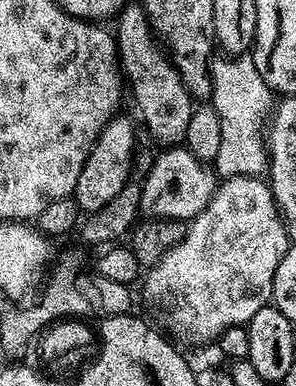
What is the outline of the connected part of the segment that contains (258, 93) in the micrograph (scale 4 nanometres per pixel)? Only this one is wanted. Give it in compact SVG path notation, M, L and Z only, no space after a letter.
M251 54L215 58L210 65L210 79L213 81L210 105L216 109L220 119L220 146L214 162L215 172L221 178L232 176L252 176L259 178L269 170L269 153L266 142L266 116L274 107L274 93L260 76Z

